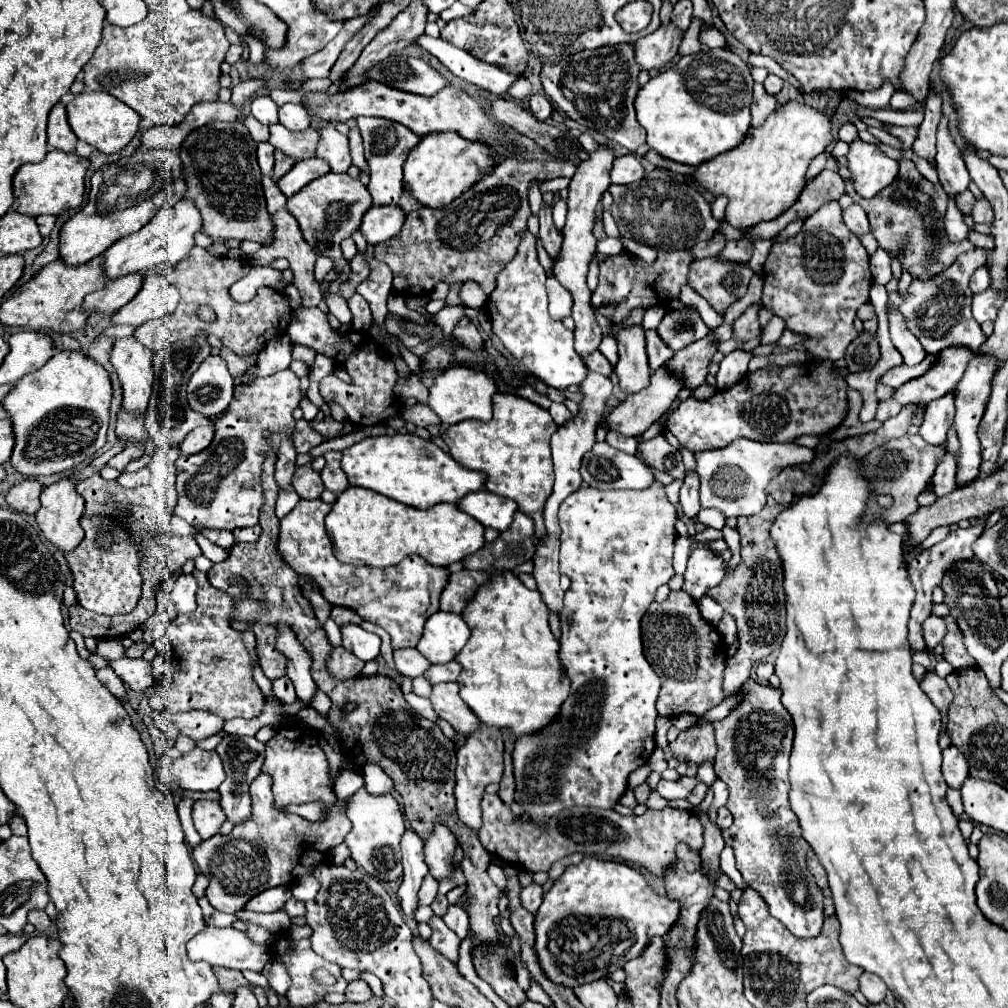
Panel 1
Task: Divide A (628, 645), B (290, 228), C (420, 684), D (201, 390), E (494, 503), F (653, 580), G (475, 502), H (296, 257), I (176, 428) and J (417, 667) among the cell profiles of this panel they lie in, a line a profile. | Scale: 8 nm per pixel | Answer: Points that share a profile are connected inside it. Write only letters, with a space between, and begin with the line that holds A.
A F
B H
C
D
E G
I
J

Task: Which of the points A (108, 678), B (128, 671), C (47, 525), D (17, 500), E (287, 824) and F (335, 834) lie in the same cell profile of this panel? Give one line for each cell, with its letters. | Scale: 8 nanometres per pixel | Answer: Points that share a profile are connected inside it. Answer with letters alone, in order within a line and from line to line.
A
B
C
D
E F

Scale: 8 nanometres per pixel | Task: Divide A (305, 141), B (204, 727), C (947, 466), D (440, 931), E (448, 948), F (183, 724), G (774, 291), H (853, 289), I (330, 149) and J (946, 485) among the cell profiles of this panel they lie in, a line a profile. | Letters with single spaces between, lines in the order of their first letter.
A
B F
C J
D E
G H
I

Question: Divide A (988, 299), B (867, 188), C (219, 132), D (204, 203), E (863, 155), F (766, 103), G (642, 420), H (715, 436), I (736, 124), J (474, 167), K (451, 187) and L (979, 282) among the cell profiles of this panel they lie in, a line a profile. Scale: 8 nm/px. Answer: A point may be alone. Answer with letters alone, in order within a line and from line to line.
A
B E
C D
F
G
H
I
J K
L

